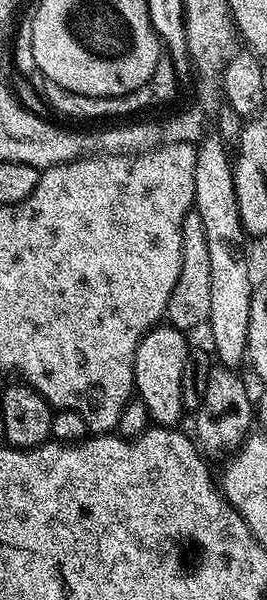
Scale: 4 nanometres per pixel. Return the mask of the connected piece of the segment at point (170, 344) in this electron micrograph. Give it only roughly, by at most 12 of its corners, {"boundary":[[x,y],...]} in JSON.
{"boundary":[[182,329],[149,330],[133,387],[150,421],[180,425],[191,344]]}

